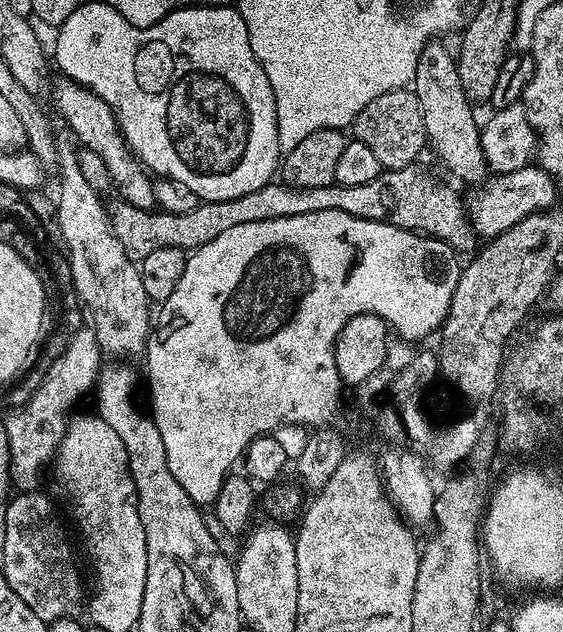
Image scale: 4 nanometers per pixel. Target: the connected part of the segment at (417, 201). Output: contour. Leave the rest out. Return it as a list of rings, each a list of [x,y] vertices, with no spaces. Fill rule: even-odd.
[[[413,164],[400,169],[384,169],[382,173],[377,175],[377,179],[373,179],[369,183],[361,183],[357,187],[345,187],[332,183],[325,187],[296,189],[286,183],[272,183],[253,191],[249,195],[241,195],[241,199],[204,201],[195,210],[184,214],[166,213],[158,208],[138,209],[129,204],[128,201],[115,199],[112,204],[110,202],[109,216],[111,226],[121,243],[121,247],[125,247],[129,259],[136,263],[141,263],[145,259],[145,255],[150,255],[151,252],[157,251],[161,247],[177,247],[184,251],[200,249],[205,243],[217,239],[217,235],[229,231],[229,227],[241,227],[241,223],[261,223],[262,221],[272,221],[293,215],[309,215],[313,211],[345,211],[345,215],[353,215],[357,219],[383,221],[386,225],[396,225],[402,229],[418,231],[428,237],[436,237],[439,241],[446,241],[448,246],[456,251],[471,248],[471,250],[474,250],[477,234],[467,219],[464,198],[458,197],[445,182],[438,181],[433,174],[426,173],[425,170],[419,168],[418,164]]]

